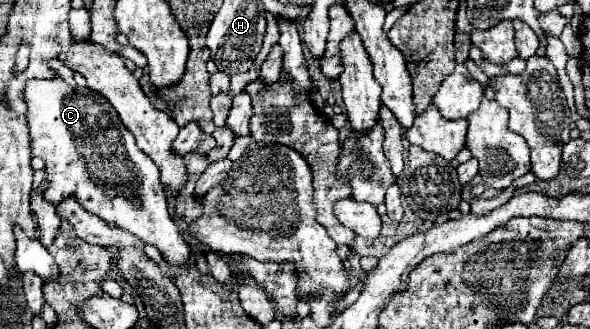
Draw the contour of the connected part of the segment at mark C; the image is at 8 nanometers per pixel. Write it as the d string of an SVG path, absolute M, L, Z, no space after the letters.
M59 76L51 80L29 80L23 90L23 100L27 104L25 118L31 136L31 152L33 156L45 160L45 174L49 180L45 198L51 204L59 204L67 196L75 196L75 200L87 212L99 216L103 222L115 224L131 232L139 240L159 248L165 254L169 266L187 266L191 250L183 240L181 232L177 230L173 218L169 216L165 190L159 180L159 168L153 164L153 160L147 154L143 154L137 148L135 136L127 132L115 108L111 108L111 104L107 104L103 96L91 92L91 88L81 88L81 86L73 88Z

